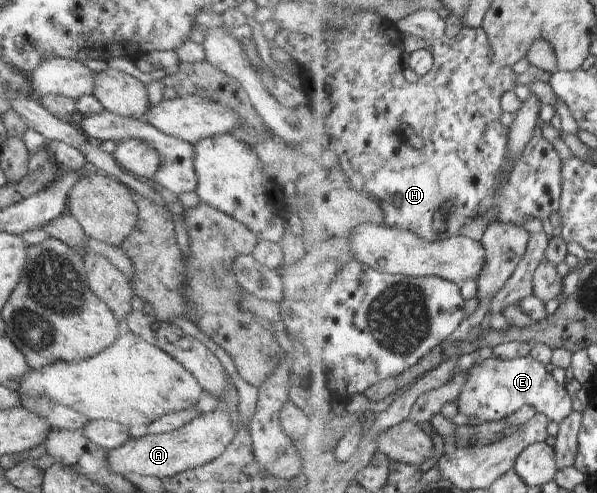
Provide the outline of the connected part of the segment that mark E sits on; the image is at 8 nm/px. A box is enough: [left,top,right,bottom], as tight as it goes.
[455,355,574,425]

